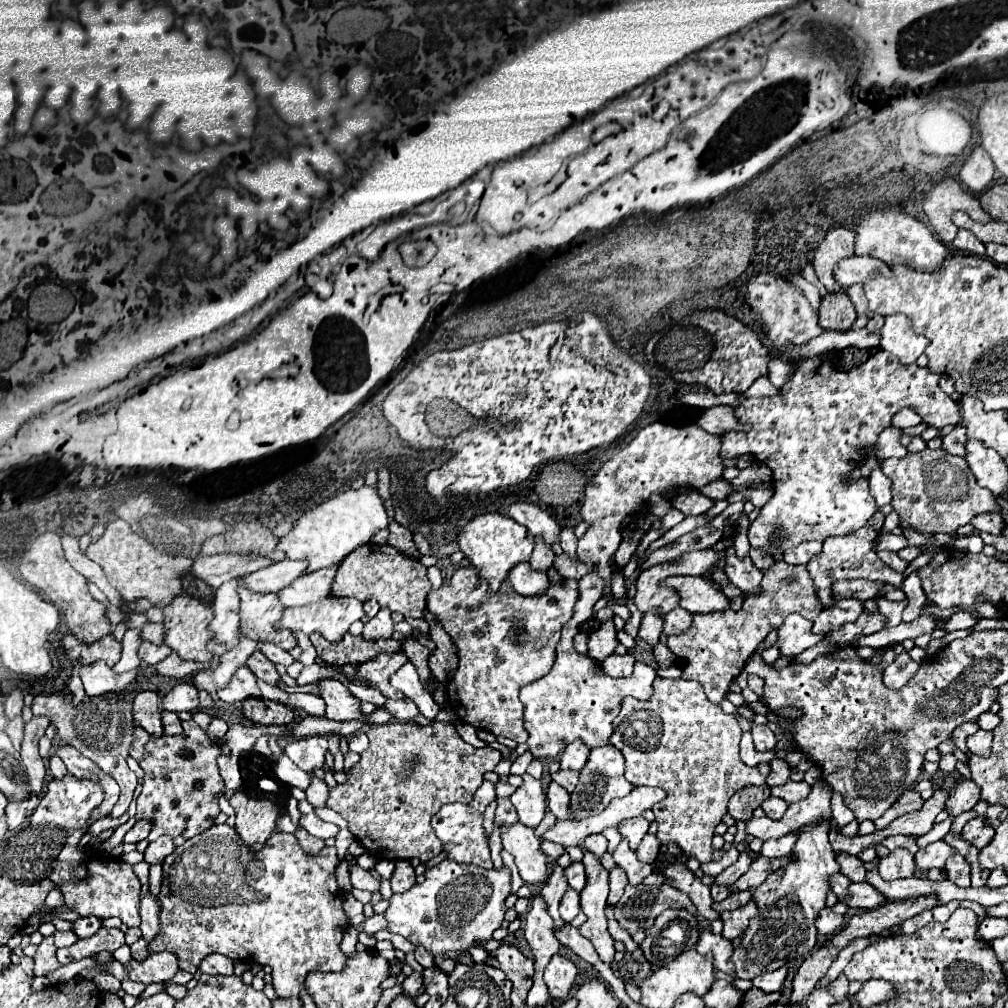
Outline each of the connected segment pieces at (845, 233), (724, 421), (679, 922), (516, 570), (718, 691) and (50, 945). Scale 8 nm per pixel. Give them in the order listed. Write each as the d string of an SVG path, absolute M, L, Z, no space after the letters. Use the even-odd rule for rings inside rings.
M836 227L830 229L824 237L824 241L818 245L818 249L814 251L814 259L812 259L812 267L820 279L820 283L834 293L838 289L836 279L832 277L832 269L838 265L840 259L854 255L854 231L844 229L844 227Z
M714 405L710 409L704 409L702 415L696 419L696 425L712 435L722 435L730 429L744 429L744 425L736 423L734 409L728 405Z
M666 909L652 927L644 929L646 939L640 943L640 949L652 969L656 971L692 949L698 941L698 927L696 915L684 909Z
M522 561L512 567L508 573L508 581L520 595L536 595L544 593L544 589L550 585L548 575L544 571L536 571L528 565L528 561Z
M780 559L774 561L772 567L762 569L762 575L760 593L744 595L740 611L724 609L716 613L696 613L688 631L668 635L668 649L684 661L682 679L698 681L712 703L722 703L726 699L728 687L744 669L746 659L756 653L772 629L780 627L786 615L800 613L804 619L814 619L824 609L818 601L812 577L804 565L788 565ZM788 577L794 577L792 585L784 583Z
M46 937L34 955L34 975L46 975L60 967L60 961L56 959L56 945L54 937Z

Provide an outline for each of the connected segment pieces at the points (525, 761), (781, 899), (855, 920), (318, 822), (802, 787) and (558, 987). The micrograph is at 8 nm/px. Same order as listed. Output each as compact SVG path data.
M526 751L524 755L520 755L520 757L512 763L512 771L510 771L510 773L512 773L512 775L524 775L524 773L526 773L526 767L530 765L530 761L532 761L532 759L534 759L534 757L532 757L532 753L528 753L528 751Z
M832 819L814 821L800 827L798 841L792 849L794 861L790 865L770 873L770 877L754 891L754 899L758 903L758 915L748 923L742 933L740 947L732 953L732 963L736 967L736 977L754 979L762 973L784 967L790 961L802 959L810 955L816 947L816 913L824 907L828 889L828 877L838 873L840 867L836 863L836 853L828 843L828 833L832 827Z
M926 895L926 897L912 897L912 899L904 899L904 901L886 901L882 907L872 909L872 911L864 911L854 915L848 921L848 927L842 929L836 935L836 941L832 941L832 951L828 949L828 953L836 953L836 949L840 949L840 945L848 945L848 941L852 941L852 937L868 937L868 935L878 935L880 931L904 923L906 919L932 909L940 905L936 895Z
M300 801L300 803L298 803L298 809L300 809L298 825L300 825L302 829L306 829L310 835L320 837L320 839L328 839L328 837L336 837L336 833L340 831L336 825L322 821L322 819L314 813L314 807L312 807L308 801Z
M803 780L801 782L788 781L790 785L784 784L784 787L774 787L772 789L772 795L788 801L788 803L795 803L800 800L803 800L807 797L808 793L811 790L811 786L807 785Z
M556 955L552 957L552 961L544 971L544 983L548 985L548 991L554 999L566 1001L570 995L570 989L576 983L576 975L578 975L576 965L568 957Z

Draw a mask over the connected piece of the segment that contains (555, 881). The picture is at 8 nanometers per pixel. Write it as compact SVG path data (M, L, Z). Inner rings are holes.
M554 863L552 865L552 873L550 873L550 877L544 883L544 887L542 887L540 893L542 893L542 897L548 903L548 913L552 915L556 927L562 927L564 925L564 921L558 915L558 903L560 903L560 897L564 895L566 889L568 889L568 883L566 883L566 877L564 877L564 869Z

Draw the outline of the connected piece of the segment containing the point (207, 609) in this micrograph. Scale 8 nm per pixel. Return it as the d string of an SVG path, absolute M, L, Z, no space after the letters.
M180 593L174 597L170 605L164 607L164 627L166 627L166 645L174 649L182 659L190 661L210 661L212 653L208 651L208 641L212 639L212 631L208 629L210 621L214 619L214 605L204 603L198 597L188 593Z

